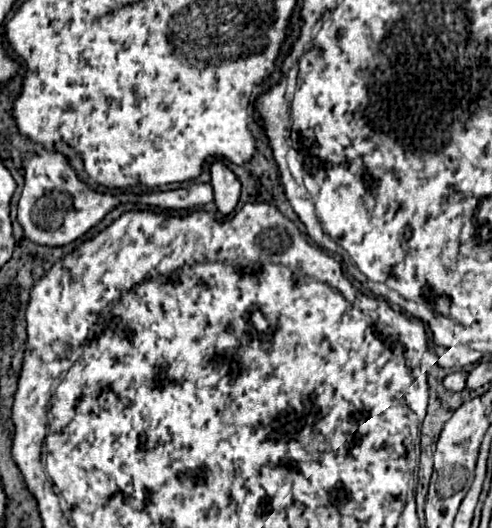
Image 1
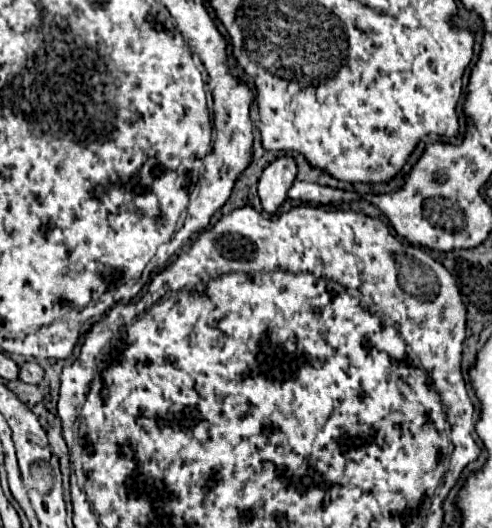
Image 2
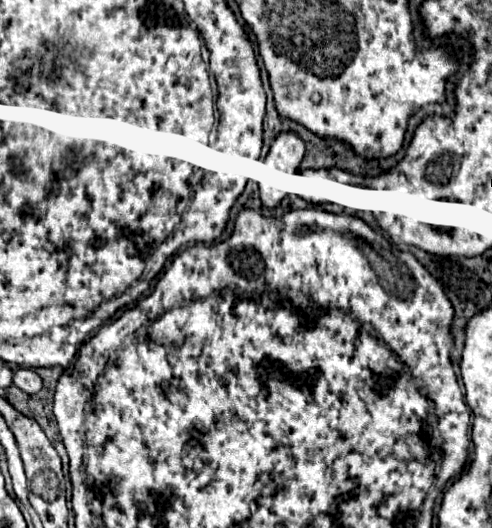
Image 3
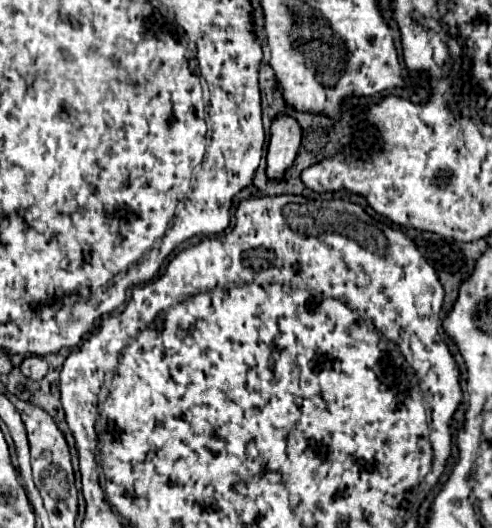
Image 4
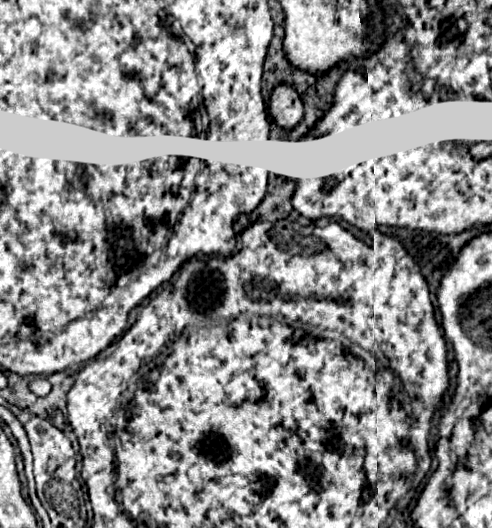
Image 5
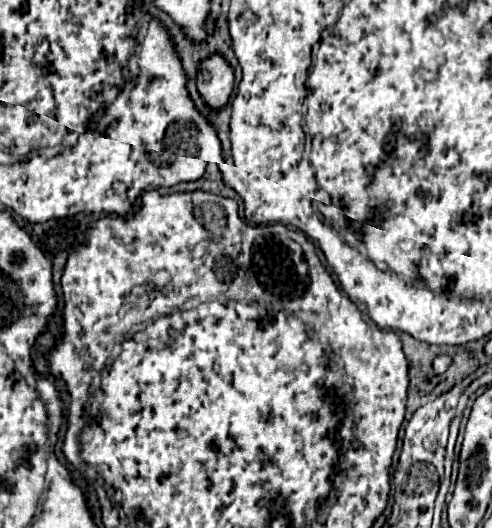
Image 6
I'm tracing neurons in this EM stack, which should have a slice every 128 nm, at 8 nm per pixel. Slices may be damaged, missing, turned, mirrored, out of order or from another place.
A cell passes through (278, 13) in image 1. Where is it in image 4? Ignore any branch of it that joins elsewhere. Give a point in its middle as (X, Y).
(327, 37)

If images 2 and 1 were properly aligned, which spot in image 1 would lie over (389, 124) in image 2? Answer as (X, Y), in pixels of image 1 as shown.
(108, 117)

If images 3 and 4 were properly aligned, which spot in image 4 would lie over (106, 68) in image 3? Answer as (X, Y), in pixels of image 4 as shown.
(105, 72)

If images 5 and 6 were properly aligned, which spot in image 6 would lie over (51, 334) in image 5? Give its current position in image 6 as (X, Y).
(433, 305)

